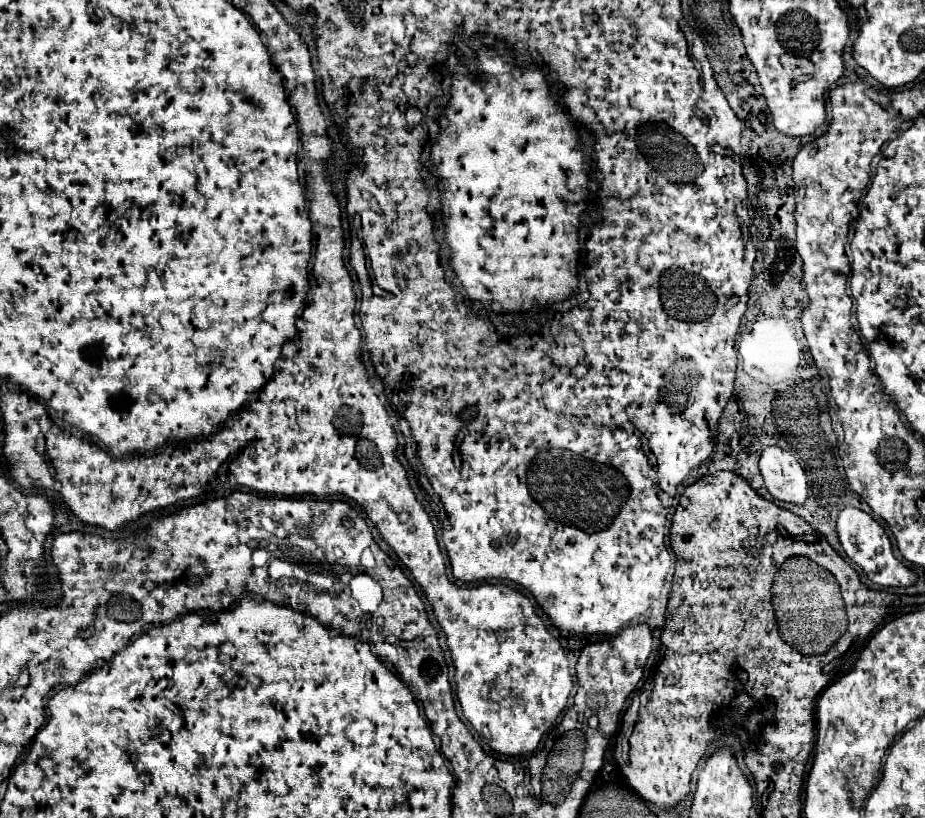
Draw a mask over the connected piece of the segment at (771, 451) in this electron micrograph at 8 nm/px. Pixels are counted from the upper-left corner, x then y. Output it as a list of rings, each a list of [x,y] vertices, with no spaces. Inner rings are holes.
[[[769,446],[759,460],[765,488],[781,502],[803,504],[809,496],[809,485],[801,464],[785,450]]]

